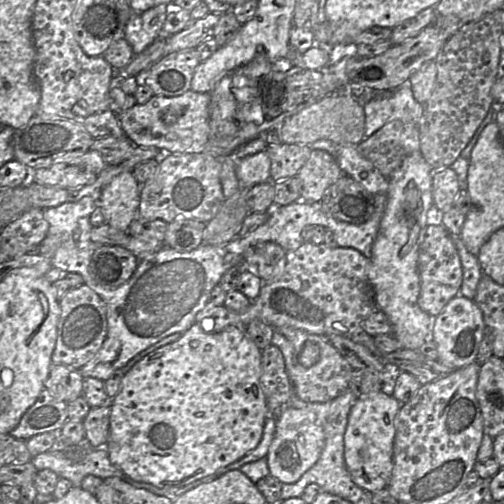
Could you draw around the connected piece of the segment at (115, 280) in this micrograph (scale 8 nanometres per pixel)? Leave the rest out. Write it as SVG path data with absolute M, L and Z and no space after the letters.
M98 245L90 260L94 279L105 288L115 289L131 278L138 258L121 245Z

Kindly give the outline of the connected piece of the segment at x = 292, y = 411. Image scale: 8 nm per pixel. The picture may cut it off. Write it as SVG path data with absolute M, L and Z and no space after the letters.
M284 406L266 456L270 474L282 484L297 482L318 461L324 445L324 430L313 411Z

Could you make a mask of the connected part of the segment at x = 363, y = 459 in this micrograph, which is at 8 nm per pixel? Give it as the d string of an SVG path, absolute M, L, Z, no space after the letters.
M384 391L357 398L344 436L345 464L352 481L371 493L387 488L393 470L394 420L401 403Z

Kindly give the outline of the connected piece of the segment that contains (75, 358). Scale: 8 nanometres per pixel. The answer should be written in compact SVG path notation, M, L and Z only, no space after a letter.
M85 283L70 288L59 300L61 308L53 364L63 364L80 370L99 351L107 336L106 305L101 297Z

